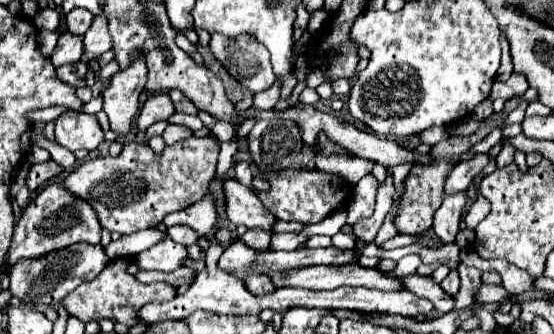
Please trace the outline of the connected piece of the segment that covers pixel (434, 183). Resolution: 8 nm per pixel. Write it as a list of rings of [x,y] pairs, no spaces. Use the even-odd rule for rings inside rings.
[[[498,119],[498,121],[488,121],[488,123],[482,123],[482,127],[480,127],[476,133],[468,135],[468,137],[448,137],[448,139],[444,139],[444,141],[440,141],[438,145],[432,147],[430,153],[434,153],[434,157],[438,157],[438,161],[436,161],[434,165],[414,165],[414,167],[412,167],[410,175],[406,177],[406,191],[404,191],[402,201],[400,201],[400,213],[398,213],[396,221],[394,221],[400,233],[404,233],[404,235],[420,235],[422,231],[430,229],[430,221],[432,221],[432,217],[434,217],[434,213],[436,213],[436,209],[440,207],[442,197],[444,197],[444,177],[446,177],[446,173],[454,167],[454,163],[452,163],[450,157],[454,157],[454,159],[460,157],[460,155],[462,155],[464,151],[468,151],[476,141],[484,139],[490,131],[494,131],[494,129],[500,127],[502,123],[504,123],[504,121],[500,121],[500,119]]]

